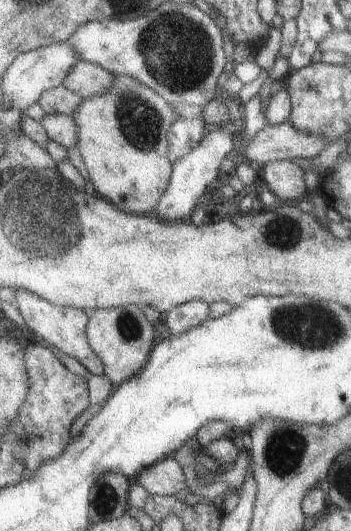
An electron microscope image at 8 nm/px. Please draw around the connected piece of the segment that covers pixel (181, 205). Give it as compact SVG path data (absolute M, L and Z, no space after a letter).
M209 126L202 142L184 158L173 164L173 173L167 192L163 194L152 215L164 221L189 220L191 214L195 212L198 202L202 200L202 196L208 194L212 182L216 182L216 178L223 177L220 164L228 156L228 152L232 152L232 149L235 148L234 136L230 127L213 128Z

